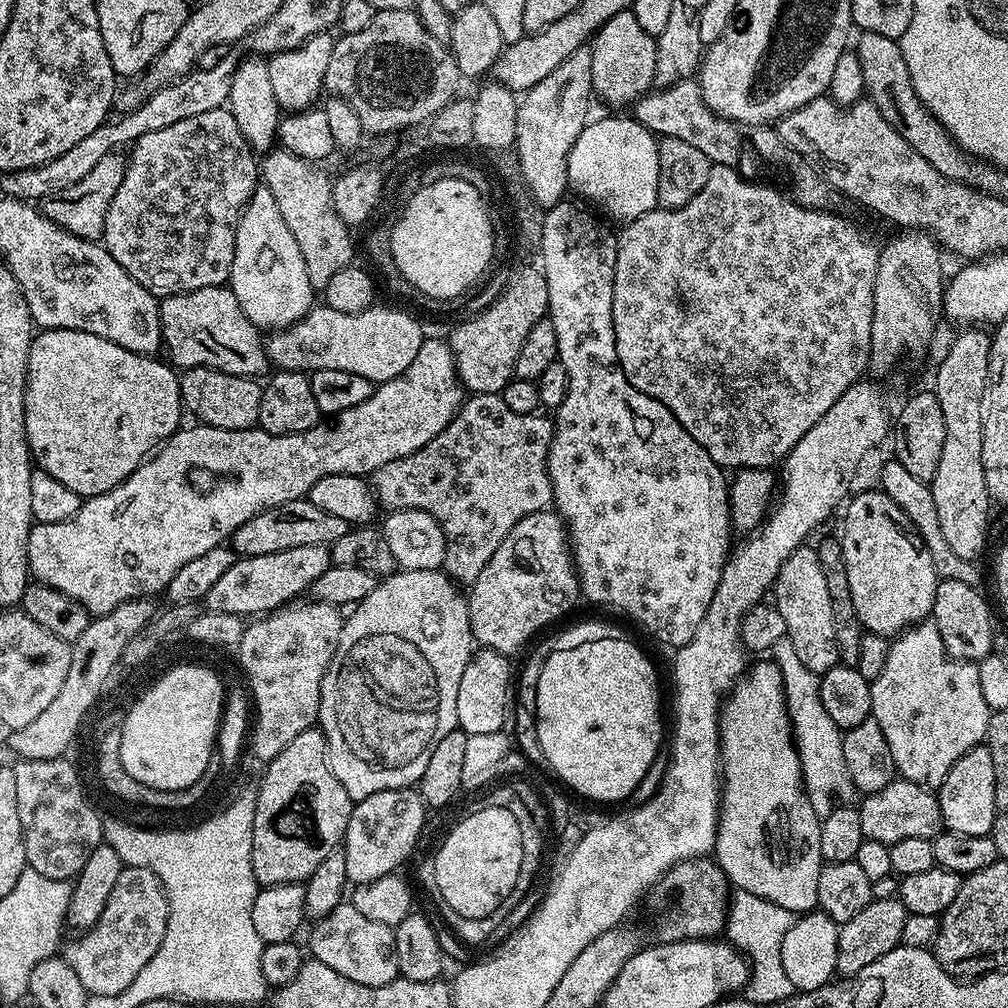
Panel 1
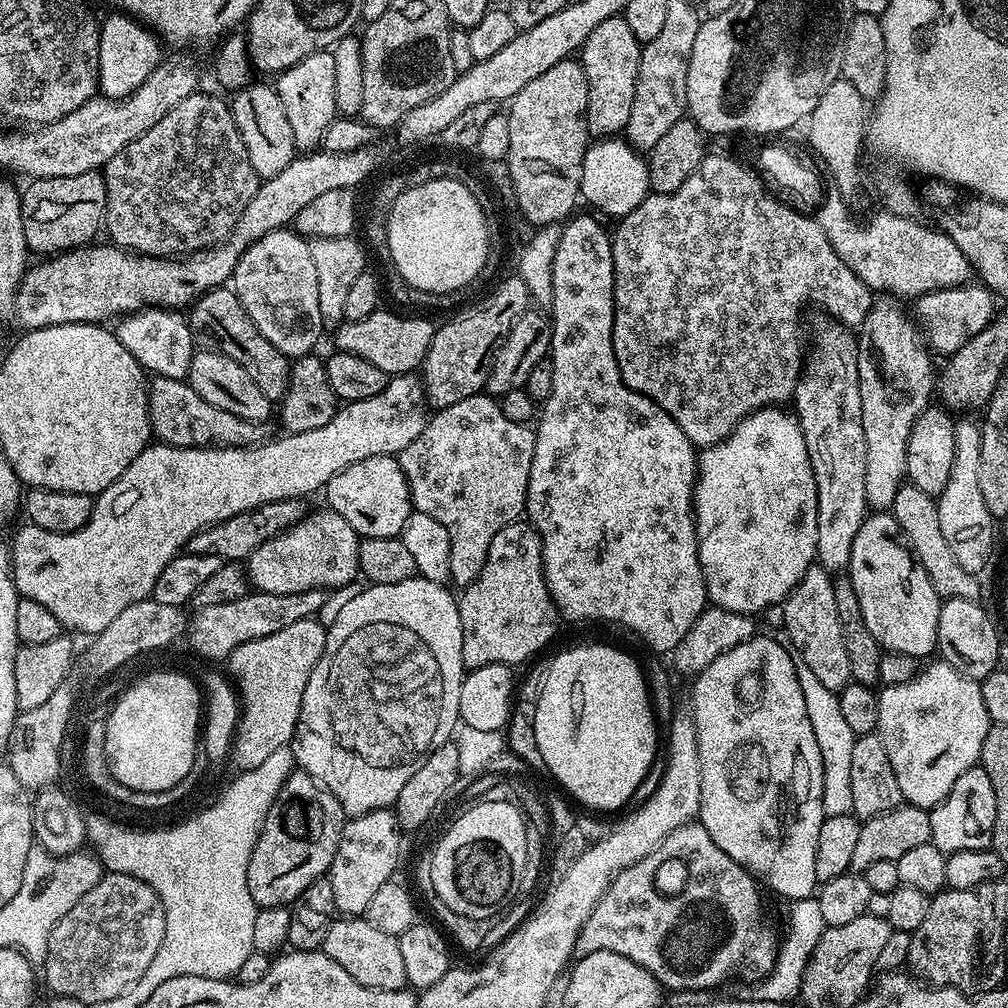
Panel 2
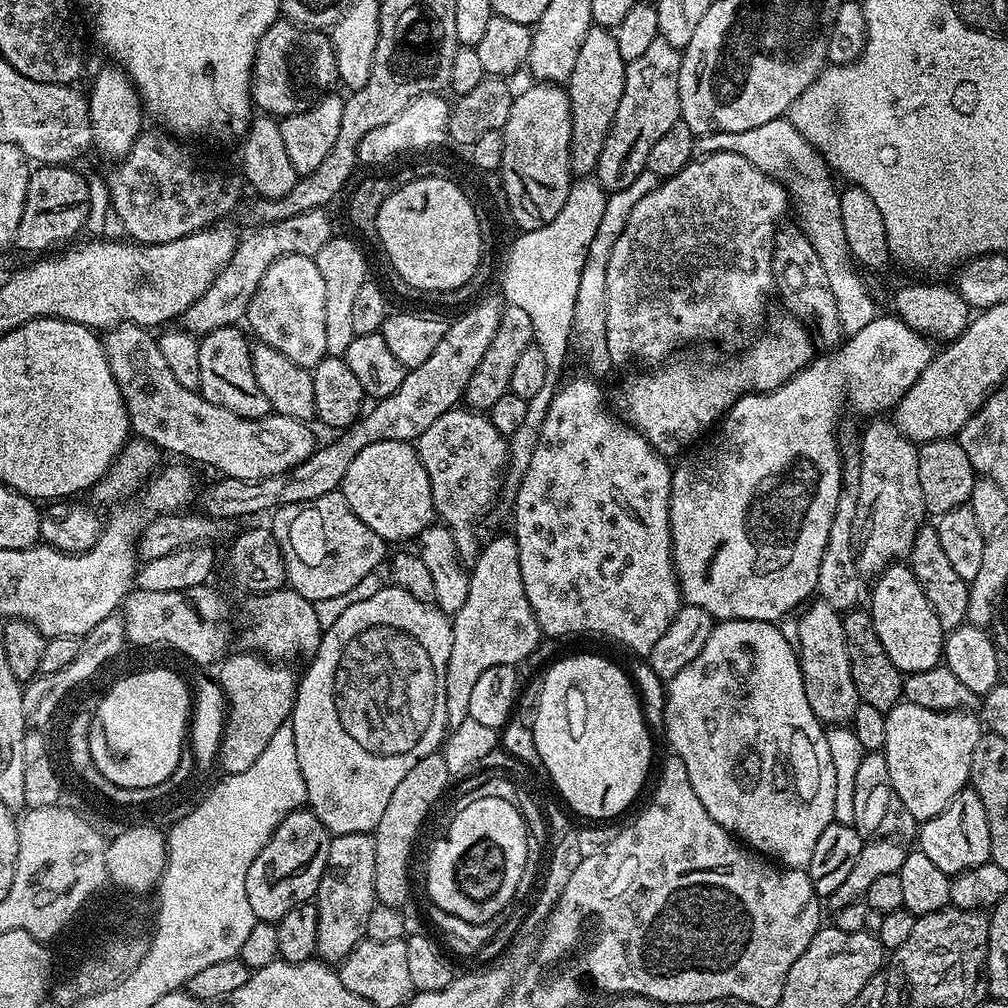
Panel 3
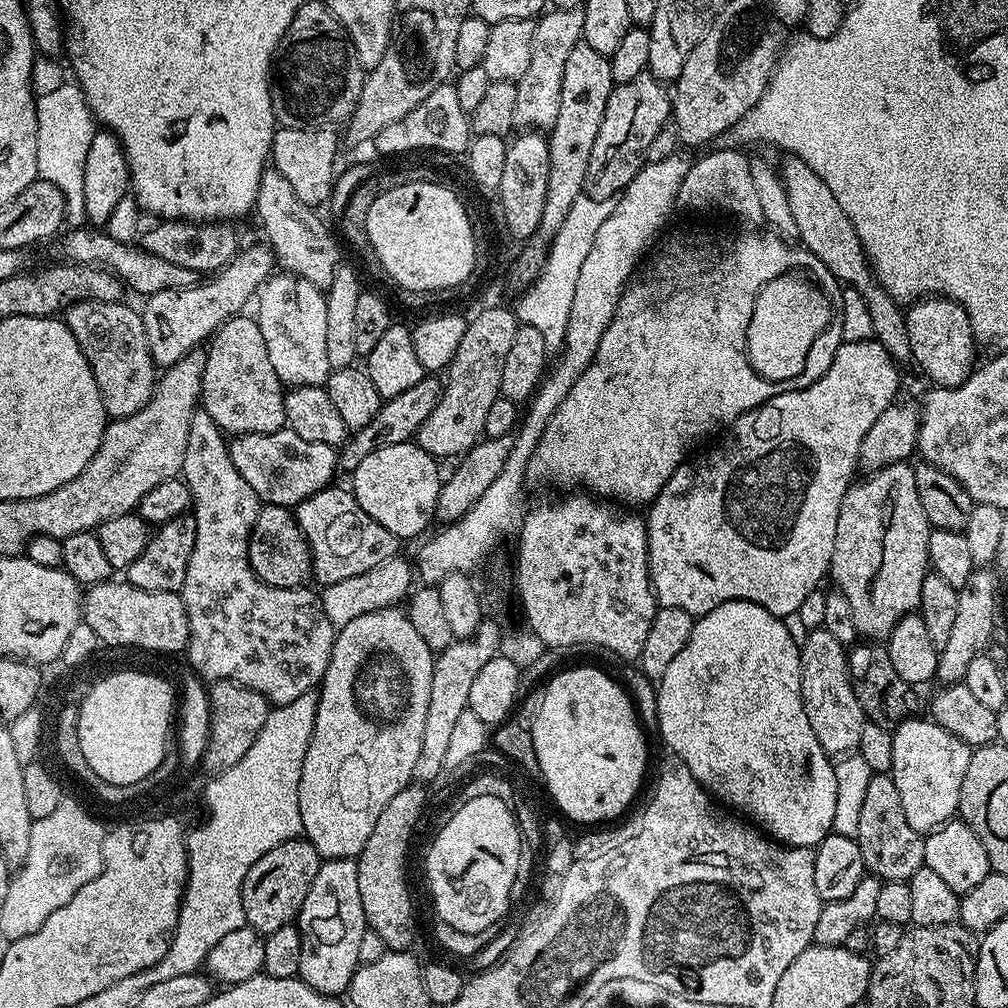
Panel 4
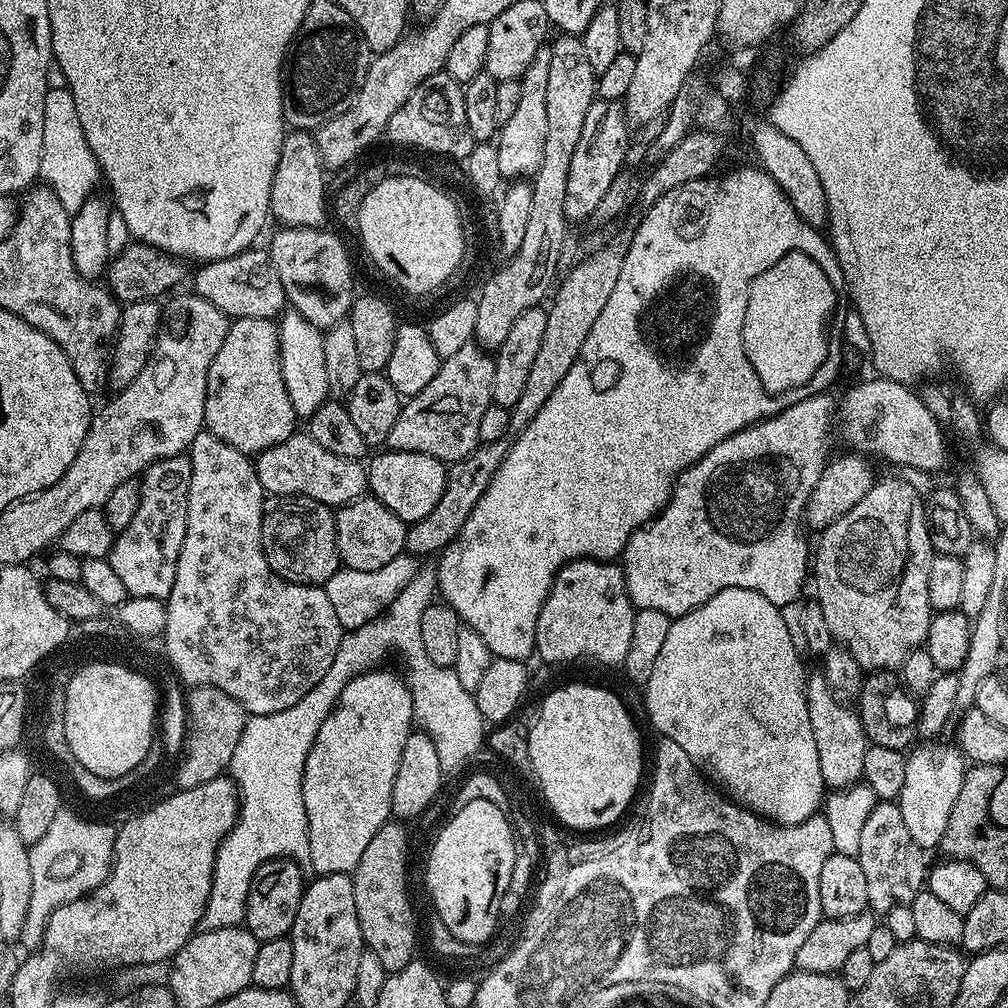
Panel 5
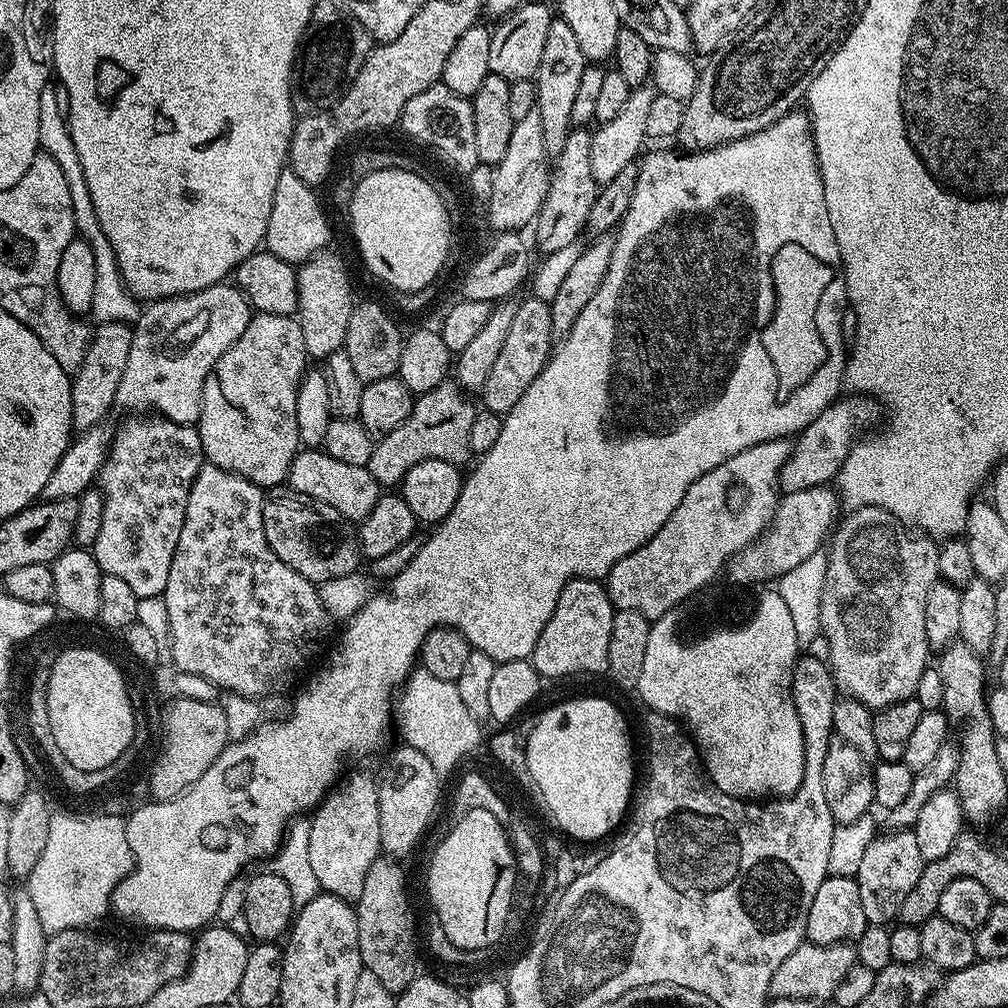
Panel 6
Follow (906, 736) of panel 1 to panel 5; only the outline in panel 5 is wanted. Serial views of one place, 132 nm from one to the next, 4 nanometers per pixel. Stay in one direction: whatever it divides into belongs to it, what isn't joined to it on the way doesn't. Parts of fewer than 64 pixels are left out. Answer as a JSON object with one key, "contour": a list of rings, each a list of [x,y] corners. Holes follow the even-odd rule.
{"contour":[[[924,742],[921,748],[916,746],[911,749],[906,766],[906,783],[898,797],[910,838],[914,838],[914,842],[925,850],[935,849],[942,842],[946,822],[950,822],[950,810],[954,810],[954,802],[958,802],[958,790],[962,790],[966,771],[965,757],[955,747],[947,748],[936,743],[940,742]]]}

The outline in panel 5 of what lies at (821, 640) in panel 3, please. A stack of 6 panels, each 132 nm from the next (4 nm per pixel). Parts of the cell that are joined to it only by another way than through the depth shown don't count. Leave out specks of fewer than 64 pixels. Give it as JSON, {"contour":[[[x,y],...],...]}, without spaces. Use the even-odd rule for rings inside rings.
{"contour":[[[822,674],[809,675],[806,680],[806,702],[810,710],[810,730],[814,730],[814,746],[818,746],[818,766],[822,766],[822,778],[829,789],[848,788],[862,780],[862,762],[866,762],[868,736],[862,730],[860,713],[837,696]]]}

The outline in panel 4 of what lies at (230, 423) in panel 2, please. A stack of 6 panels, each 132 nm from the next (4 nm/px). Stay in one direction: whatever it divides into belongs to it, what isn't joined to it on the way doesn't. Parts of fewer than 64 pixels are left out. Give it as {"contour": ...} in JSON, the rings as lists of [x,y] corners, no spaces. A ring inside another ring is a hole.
{"contour":[[[80,300],[68,307],[62,316],[82,354],[86,354],[86,362],[90,362],[94,382],[98,382],[102,406],[112,420],[121,420],[142,410],[142,406],[146,406],[152,397],[158,379],[140,312],[124,303]],[[285,426],[270,434],[236,436],[228,445],[230,458],[238,474],[246,478],[250,490],[258,494],[264,504],[277,504],[295,509],[297,504],[322,491],[333,483],[332,475],[338,472],[338,452],[322,442],[306,442]]]}

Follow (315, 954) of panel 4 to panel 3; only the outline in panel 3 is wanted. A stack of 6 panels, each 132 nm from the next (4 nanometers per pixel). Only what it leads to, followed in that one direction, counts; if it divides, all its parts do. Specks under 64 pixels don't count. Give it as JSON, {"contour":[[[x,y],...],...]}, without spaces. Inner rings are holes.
{"contour":[[[366,832],[332,836],[330,854],[326,854],[326,870],[318,886],[314,903],[318,910],[318,946],[316,956],[324,962],[339,962],[354,946],[365,939],[366,921],[370,919],[370,910],[378,901],[374,890],[374,838]]]}

